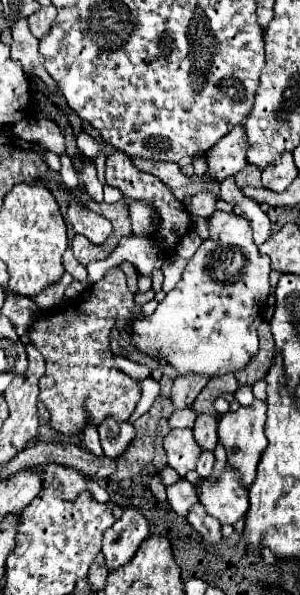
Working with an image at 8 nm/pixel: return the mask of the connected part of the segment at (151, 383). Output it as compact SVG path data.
M148 377L147 379L140 382L141 387L141 398L137 403L133 415L129 417L129 423L135 423L135 419L138 419L141 415L149 411L155 398L160 393L160 384Z

